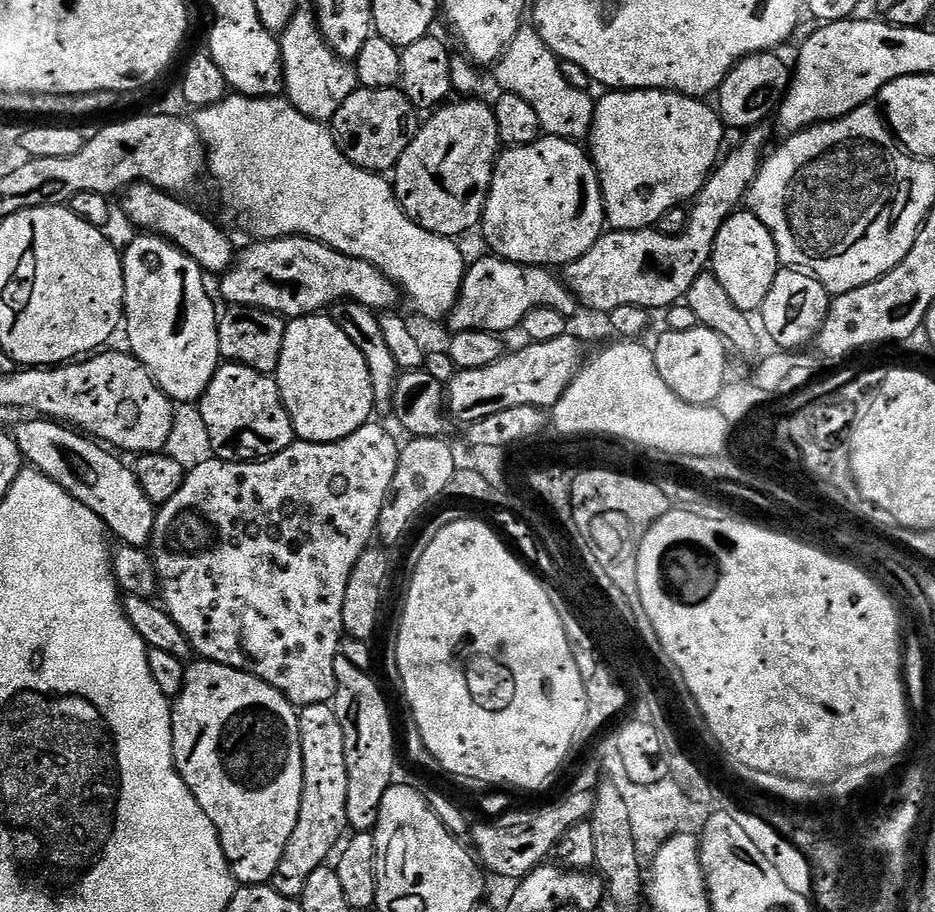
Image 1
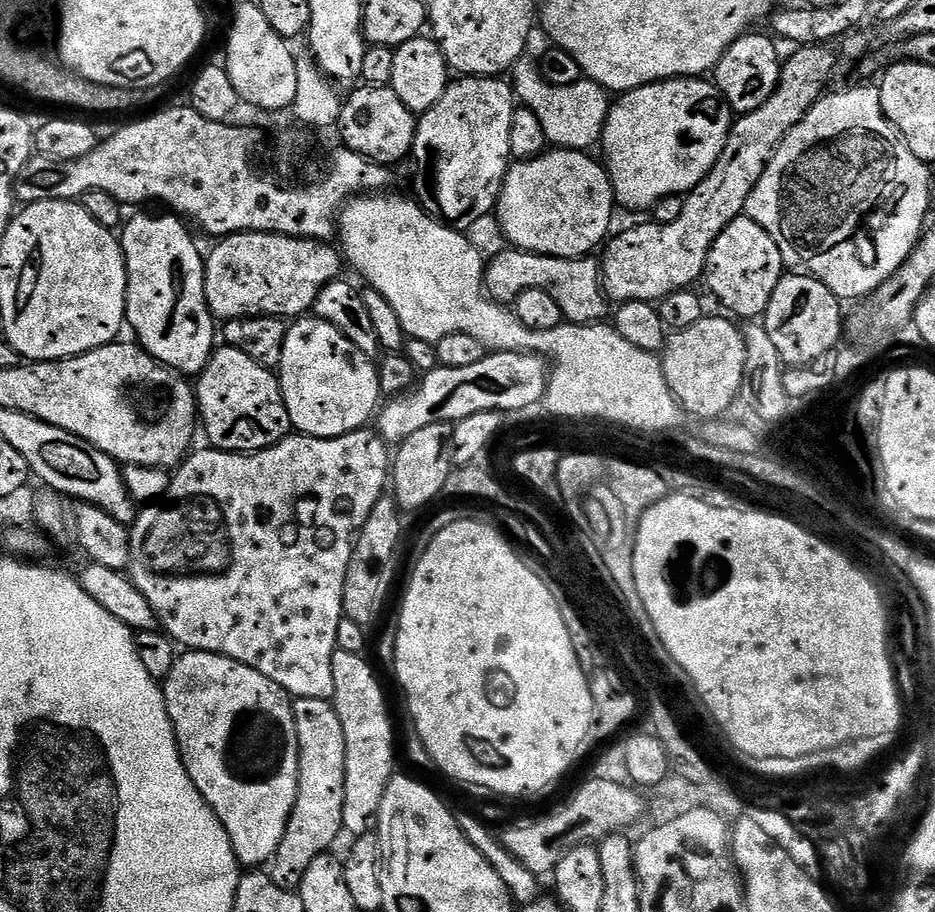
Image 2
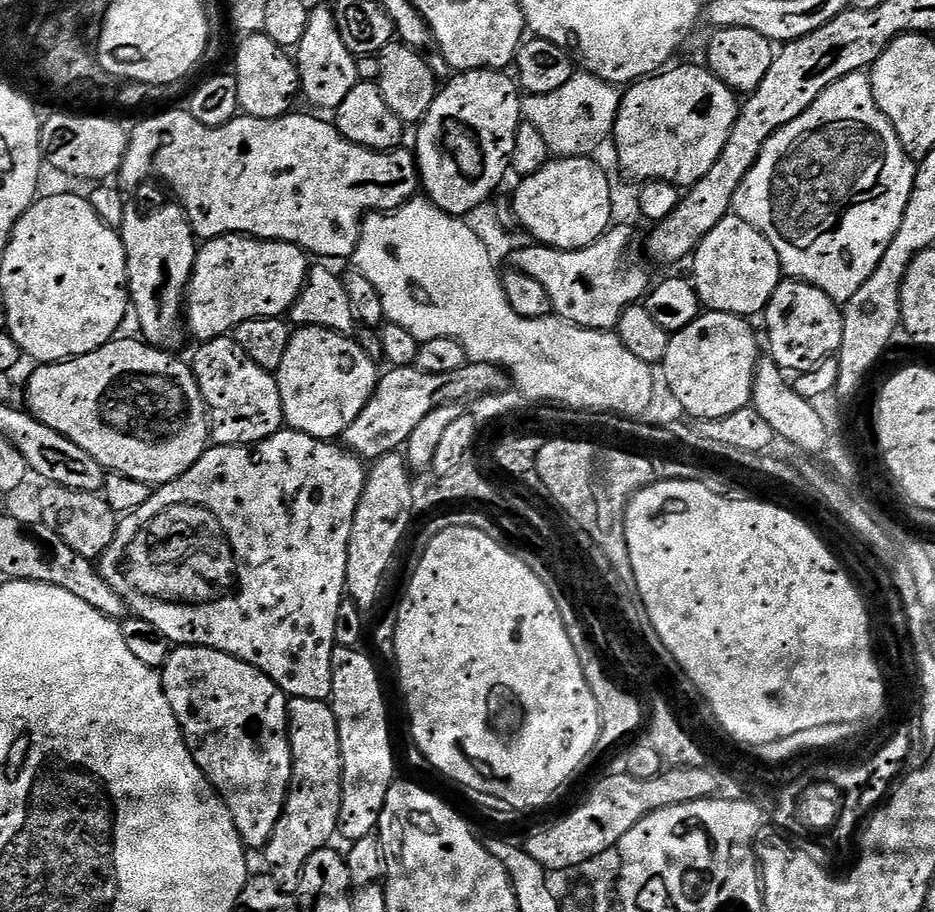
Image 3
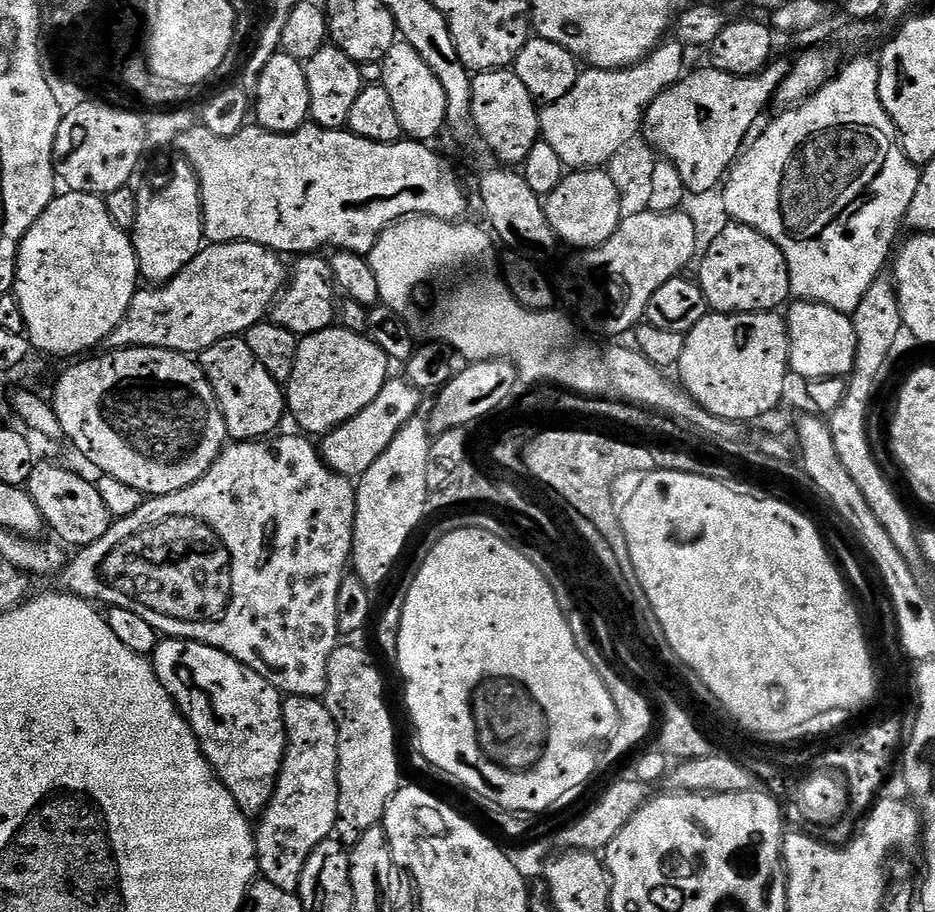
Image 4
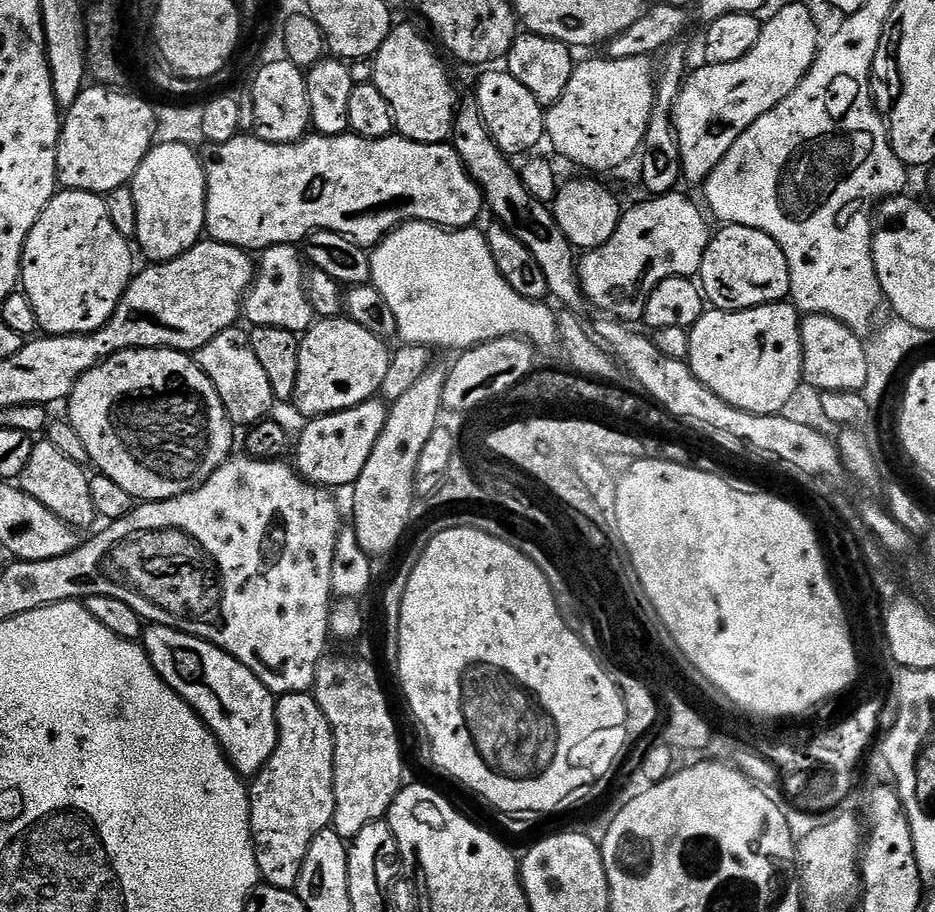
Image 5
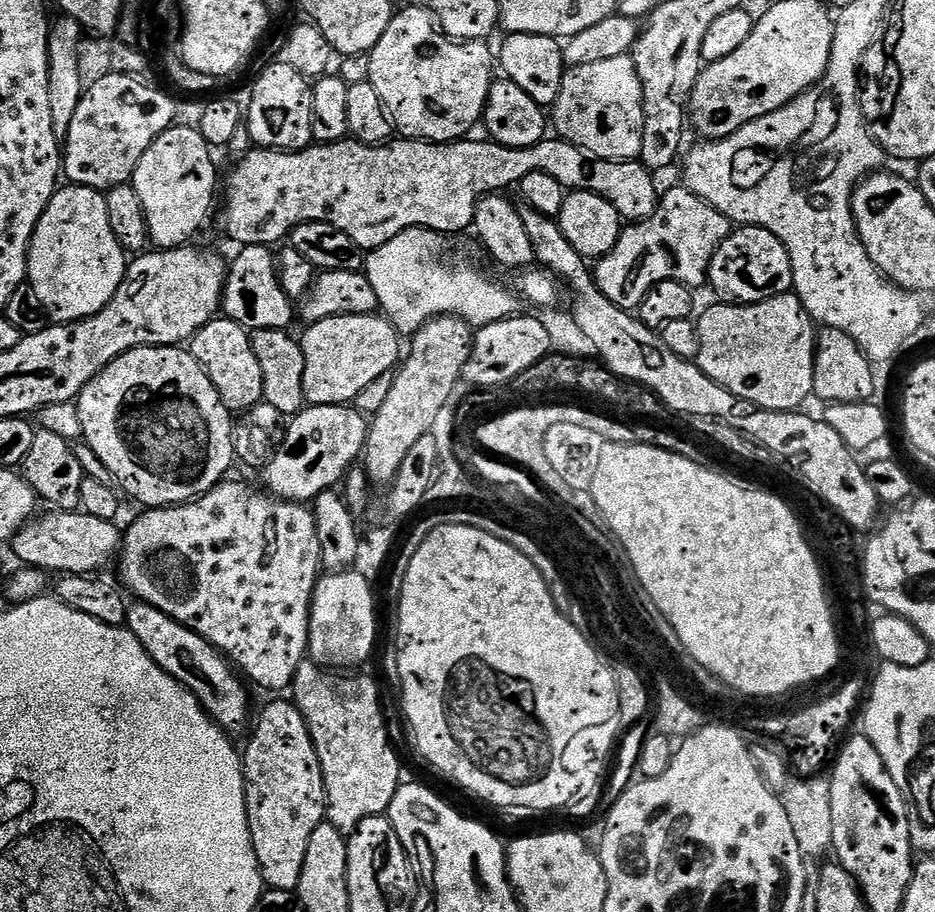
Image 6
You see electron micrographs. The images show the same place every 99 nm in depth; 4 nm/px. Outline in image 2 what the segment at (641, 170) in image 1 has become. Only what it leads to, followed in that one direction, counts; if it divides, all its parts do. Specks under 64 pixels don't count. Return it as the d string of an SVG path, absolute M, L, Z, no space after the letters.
M682 76L625 92L617 100L608 109L602 137L602 163L608 169L615 203L632 212L647 213L662 198L693 192L718 162L734 123L734 113L715 83L699 76Z

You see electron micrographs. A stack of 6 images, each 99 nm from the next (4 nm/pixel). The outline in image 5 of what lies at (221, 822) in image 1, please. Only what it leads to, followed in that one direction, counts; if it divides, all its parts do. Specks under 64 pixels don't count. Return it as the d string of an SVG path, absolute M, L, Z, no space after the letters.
M148 624L142 633L142 652L148 663L154 666L157 677L163 680L173 693L192 707L200 716L200 721L212 731L228 758L228 763L245 778L255 777L276 745L276 702L277 697L242 662L235 660L228 652L206 642L197 636L174 630L170 626Z

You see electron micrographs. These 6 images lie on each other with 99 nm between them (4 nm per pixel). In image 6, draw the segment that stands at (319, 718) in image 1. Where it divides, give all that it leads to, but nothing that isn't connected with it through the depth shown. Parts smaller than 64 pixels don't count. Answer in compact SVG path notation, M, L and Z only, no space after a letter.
M291 699L265 706L248 749L243 749L242 759L250 838L260 873L269 889L295 893L300 886L310 834L325 823L328 795L308 723Z

